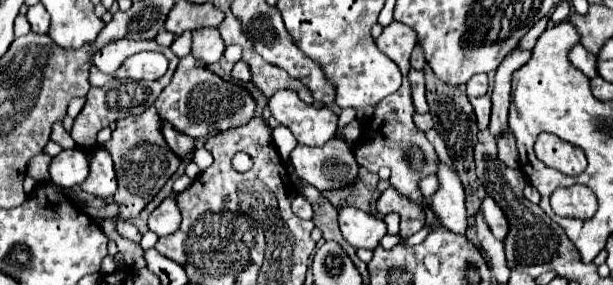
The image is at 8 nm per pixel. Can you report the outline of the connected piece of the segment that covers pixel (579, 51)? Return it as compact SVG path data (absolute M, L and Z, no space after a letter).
M575 45L569 53L569 61L579 69L583 71L589 79L593 79L597 75L597 57L591 55L589 51L585 51L583 45Z

